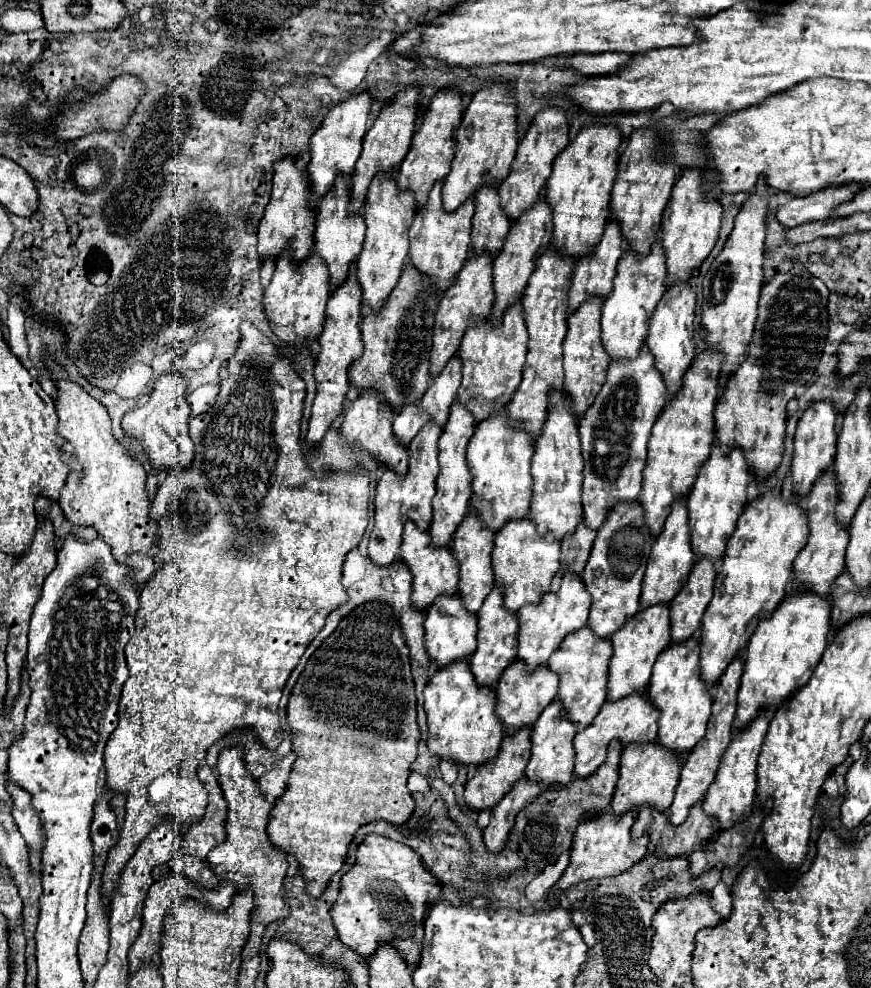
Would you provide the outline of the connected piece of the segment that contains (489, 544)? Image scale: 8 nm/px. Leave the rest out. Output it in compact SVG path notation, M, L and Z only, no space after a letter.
M471 512L463 520L463 524L457 528L453 540L451 540L451 552L459 562L459 596L463 600L463 606L477 614L485 596L493 588L493 566L491 566L491 552L493 552L493 538L495 534L485 530Z

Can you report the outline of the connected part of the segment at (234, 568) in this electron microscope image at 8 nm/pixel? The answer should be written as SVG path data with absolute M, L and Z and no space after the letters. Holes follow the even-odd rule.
M241 324L243 338L237 346L237 354L229 360L229 378L221 384L221 392L217 398L217 404L211 412L203 416L195 416L189 422L189 434L195 444L195 460L191 468L187 470L169 470L167 480L159 486L159 492L155 500L151 502L149 518L153 518L159 524L157 530L157 548L155 554L163 560L163 566L155 576L147 582L147 586L141 590L139 596L139 612L135 618L135 634L125 646L125 662L129 668L129 680L123 684L121 700L119 700L119 726L109 736L109 742L105 746L105 788L113 794L125 796L125 820L121 826L119 842L115 848L111 848L107 864L105 864L105 878L103 878L103 900L107 904L107 914L113 900L113 886L117 886L117 880L121 878L121 870L125 868L125 862L135 854L135 848L139 842L145 840L145 836L163 820L171 818L177 826L189 828L197 824L207 806L207 794L203 784L197 778L197 770L205 764L207 750L223 736L235 732L237 728L255 728L255 734L263 748L275 750L285 732L279 728L279 714L277 704L281 700L281 692L285 688L285 682L293 668L299 664L303 652L307 650L309 642L321 632L325 626L325 618L337 608L347 602L345 588L341 584L341 566L345 562L345 556L357 548L361 542L365 528L367 528L367 508L369 508L369 476L367 470L353 470L349 474L329 474L323 480L313 478L311 470L307 468L301 442L299 442L299 422L301 422L301 408L305 398L305 382L297 376L297 372L291 368L291 362L283 358L275 346L265 338L263 332L257 332L251 324ZM155 780L163 780L155 784Z

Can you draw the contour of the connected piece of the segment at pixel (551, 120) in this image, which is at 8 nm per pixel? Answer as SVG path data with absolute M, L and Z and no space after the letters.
M555 106L539 112L533 124L529 126L525 138L519 142L519 148L517 148L517 154L511 166L511 174L499 186L501 208L505 208L511 222L517 222L521 214L527 212L539 200L541 190L553 170L553 160L567 144L569 144L569 124L567 124L565 112Z

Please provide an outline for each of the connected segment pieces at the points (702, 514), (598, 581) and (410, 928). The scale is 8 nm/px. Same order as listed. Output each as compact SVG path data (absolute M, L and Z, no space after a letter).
M715 444L711 448L709 460L701 466L699 476L695 480L695 486L687 498L687 510L689 510L689 530L691 530L691 548L697 556L705 556L711 562L717 562L725 556L727 540L731 538L737 518L741 516L747 498L745 490L751 480L749 468L745 464L745 456L741 450L731 450L727 456L723 454L723 448Z
M639 502L633 504L619 504L607 516L605 526L597 530L597 538L587 560L587 566L581 574L587 592L591 594L591 614L589 614L589 628L599 638L613 636L631 616L639 610L639 596L641 596L641 582L645 574L645 566L649 560L653 536L645 526L643 508Z
M369 834L357 850L357 864L343 876L331 916L337 938L361 958L373 956L381 944L391 944L407 964L415 966L421 960L423 922L429 906L439 900L443 900L443 886L421 866L421 858L409 846Z

